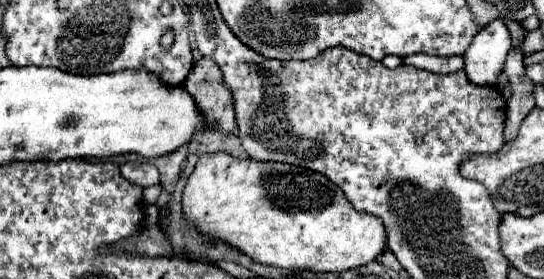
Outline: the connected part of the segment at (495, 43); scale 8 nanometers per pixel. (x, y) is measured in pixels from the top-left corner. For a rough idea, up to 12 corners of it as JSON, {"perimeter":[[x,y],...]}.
{"perimeter":[[501,20],[487,24],[463,54],[475,86],[495,86],[511,36]]}

